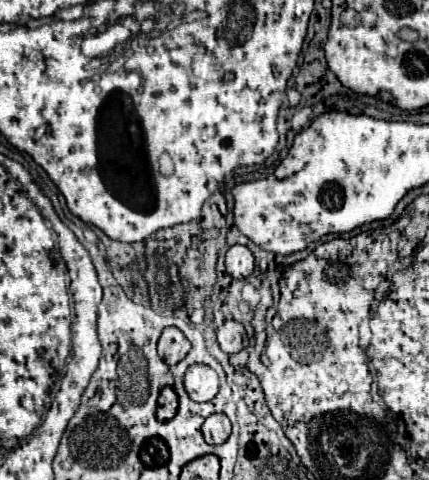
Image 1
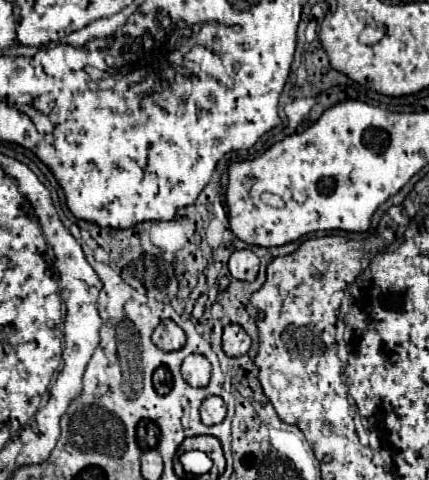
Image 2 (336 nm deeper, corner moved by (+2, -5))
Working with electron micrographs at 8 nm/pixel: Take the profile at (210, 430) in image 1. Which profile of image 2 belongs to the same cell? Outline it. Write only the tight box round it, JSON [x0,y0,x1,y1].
[200,397,226,425]

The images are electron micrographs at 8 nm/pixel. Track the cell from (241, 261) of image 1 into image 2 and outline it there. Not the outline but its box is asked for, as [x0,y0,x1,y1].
[228,249,260,281]

